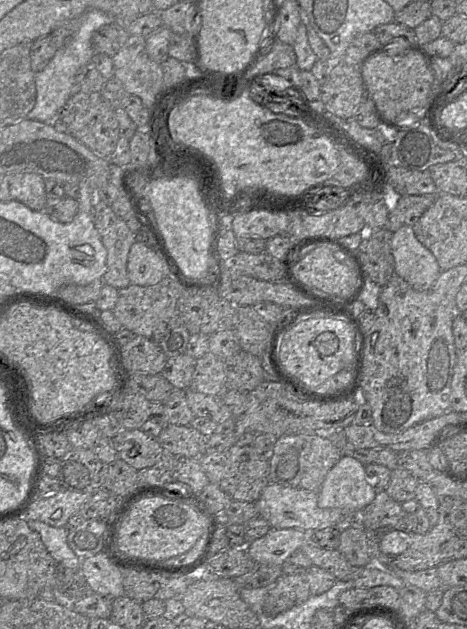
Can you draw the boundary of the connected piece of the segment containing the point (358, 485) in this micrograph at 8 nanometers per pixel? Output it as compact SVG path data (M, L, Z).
M342 455L318 491L318 506L361 512L376 494L376 489L366 479L365 466L352 456Z

